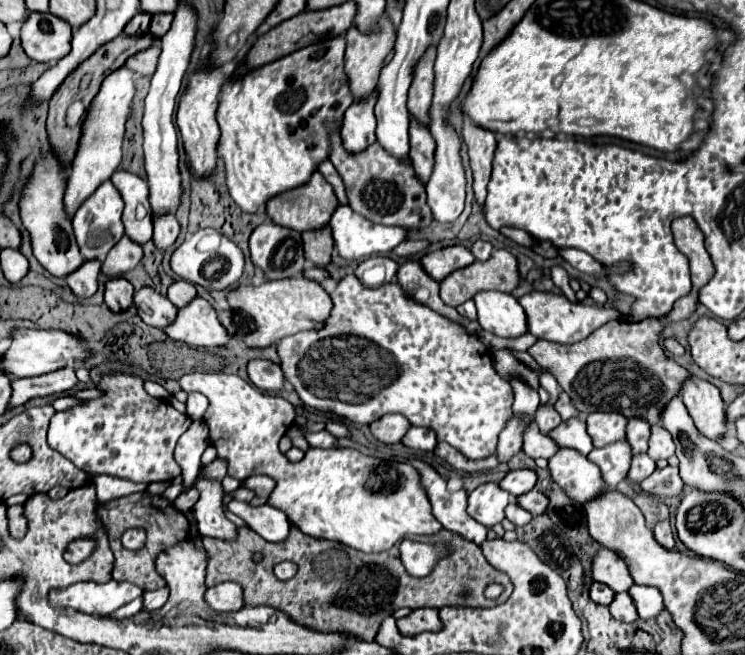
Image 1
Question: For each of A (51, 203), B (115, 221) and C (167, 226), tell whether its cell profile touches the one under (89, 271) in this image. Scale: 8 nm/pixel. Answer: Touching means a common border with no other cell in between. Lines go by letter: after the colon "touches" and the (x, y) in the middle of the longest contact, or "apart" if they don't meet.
A: touches (76, 269)
B: touches (93, 260)
C: apart

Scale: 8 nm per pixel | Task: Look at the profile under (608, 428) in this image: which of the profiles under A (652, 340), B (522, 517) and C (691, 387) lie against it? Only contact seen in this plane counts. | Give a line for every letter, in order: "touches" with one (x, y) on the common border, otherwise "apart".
A: touches (608, 411)
B: apart
C: apart

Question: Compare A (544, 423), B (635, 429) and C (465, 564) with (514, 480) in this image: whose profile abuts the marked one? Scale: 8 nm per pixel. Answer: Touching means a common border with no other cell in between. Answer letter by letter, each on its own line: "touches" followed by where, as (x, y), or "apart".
A: apart
B: apart
C: apart

